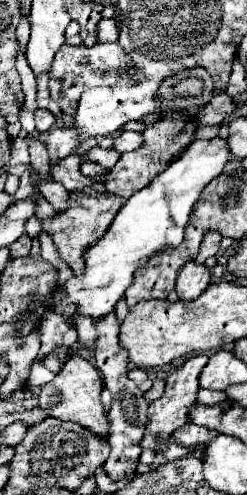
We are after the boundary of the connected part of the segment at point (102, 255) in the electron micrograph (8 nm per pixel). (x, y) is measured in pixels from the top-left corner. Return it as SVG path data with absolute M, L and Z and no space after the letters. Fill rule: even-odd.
M196 140L176 162L172 162L162 174L158 174L152 184L132 194L116 214L106 234L84 250L84 274L72 274L64 286L56 286L46 298L32 302L20 316L22 340L40 326L40 322L44 320L42 310L46 308L62 314L68 322L74 322L74 316L78 314L92 320L108 316L118 300L124 298L124 292L132 286L134 272L166 246L178 246L178 242L182 242L186 222L200 192L210 184L210 180L222 174L228 158L230 150L226 146L226 140Z

